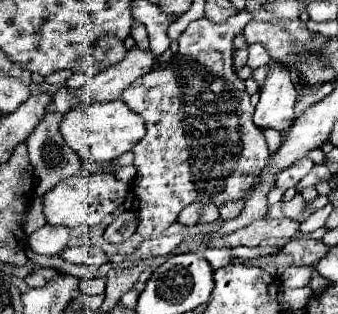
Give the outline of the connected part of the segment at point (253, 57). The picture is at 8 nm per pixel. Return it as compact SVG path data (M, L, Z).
M254 43L254 45L248 47L248 65L250 65L250 69L262 67L262 65L268 65L268 63L270 63L270 55L266 53L262 43Z

